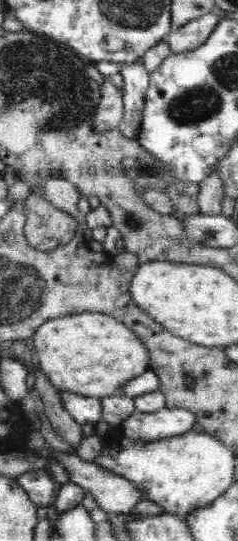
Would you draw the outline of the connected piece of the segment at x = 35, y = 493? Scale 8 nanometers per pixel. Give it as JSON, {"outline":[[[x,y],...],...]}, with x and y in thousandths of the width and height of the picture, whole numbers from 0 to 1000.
{"outline":[[[151,867],[105,872],[71,887],[97,896],[92,904],[151,935],[214,935],[248,896],[202,869]]]}

